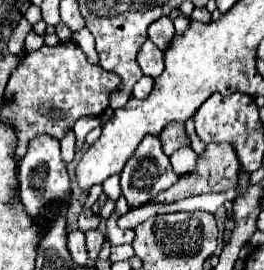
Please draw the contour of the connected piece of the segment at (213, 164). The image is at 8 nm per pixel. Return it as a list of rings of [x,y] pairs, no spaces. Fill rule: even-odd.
[[[211,143],[197,157],[197,167],[177,179],[171,189],[157,193],[155,203],[175,203],[191,195],[219,193],[235,189],[239,181],[239,165],[233,147],[227,143]]]

